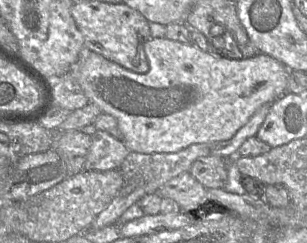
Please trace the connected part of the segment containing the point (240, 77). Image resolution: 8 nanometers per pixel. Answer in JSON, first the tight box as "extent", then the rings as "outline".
{"extent":[71,37,290,154],"outline":[[[151,37],[144,43],[144,52],[149,63],[149,70],[144,74],[139,74],[128,70],[120,64],[113,62],[104,56],[83,48],[79,61],[71,69],[71,73],[78,80],[89,102],[95,103],[103,113],[114,116],[118,122],[118,127],[123,135],[123,143],[130,152],[143,154],[154,153],[174,153],[184,149],[192,144],[226,141],[232,138],[235,133],[247,123],[251,116],[264,104],[273,103],[276,99],[287,92],[288,78],[290,70],[281,62],[273,57],[259,53],[254,57],[247,59],[229,59],[218,53],[206,53],[192,43],[183,44],[168,38]]]}

